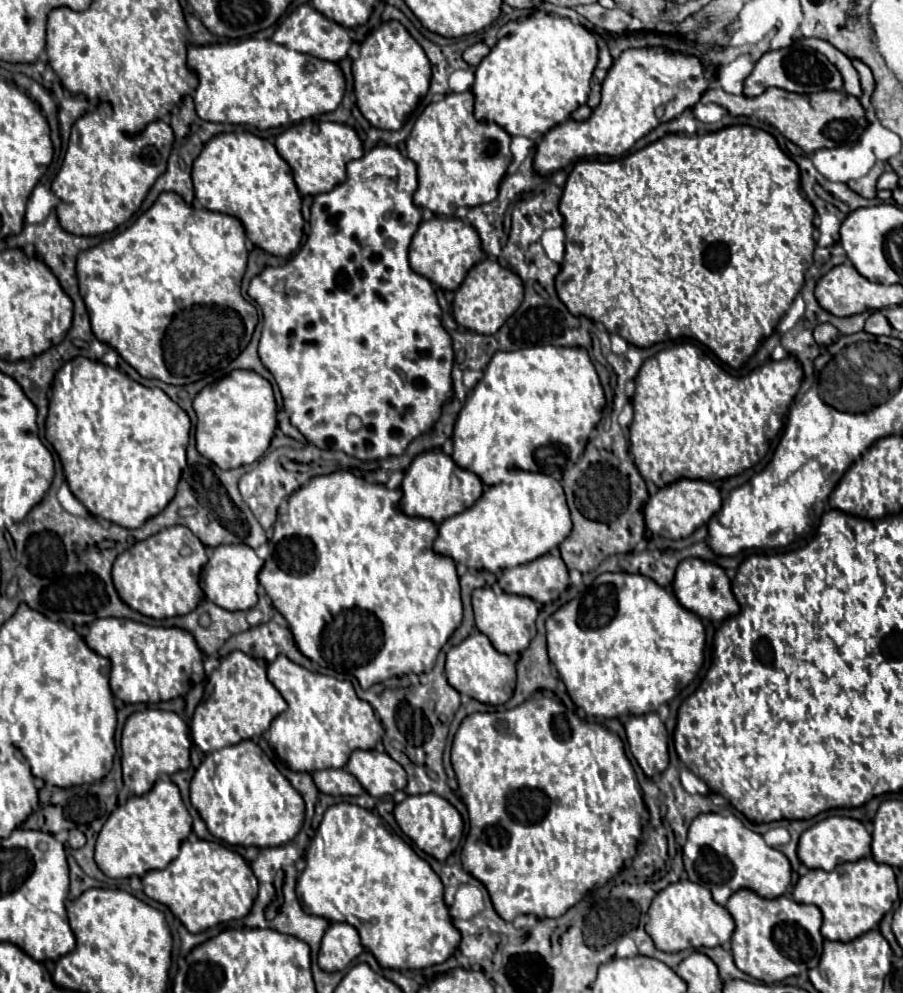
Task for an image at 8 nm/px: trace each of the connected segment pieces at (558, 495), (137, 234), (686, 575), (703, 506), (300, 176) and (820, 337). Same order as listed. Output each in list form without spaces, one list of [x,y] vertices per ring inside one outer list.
[[[511,470],[507,480],[485,488],[475,506],[441,522],[433,550],[467,568],[499,572],[551,552],[569,534],[571,518],[561,484],[547,474]]]
[[[163,192],[155,200],[155,204],[147,212],[143,212],[129,228],[125,228],[111,240],[101,242],[95,248],[83,250],[77,258],[79,292],[87,306],[93,334],[99,338],[99,342],[105,342],[113,350],[117,350],[117,354],[127,364],[131,364],[143,378],[151,378],[151,380],[155,378],[155,380],[161,380],[161,382],[173,384],[173,386],[187,386],[191,382],[205,378],[207,374],[215,372],[215,368],[219,368],[219,370],[227,368],[249,344],[251,334],[257,326],[257,310],[241,294],[241,280],[243,280],[245,268],[247,268],[247,246],[245,246],[243,224],[229,214],[219,214],[219,212],[211,212],[211,210],[193,210],[193,206],[185,204],[183,198],[179,198],[179,194],[175,194],[175,192]]]
[[[697,558],[683,560],[679,564],[679,570],[675,572],[673,590],[675,590],[675,598],[679,600],[679,604],[683,608],[691,610],[693,614],[697,614],[699,618],[721,622],[725,618],[739,614],[739,604],[735,602],[735,596],[731,594],[731,582],[729,582],[727,574],[723,572],[723,568],[719,568],[711,562],[703,562]]]
[[[679,480],[649,496],[643,512],[645,512],[645,524],[653,534],[679,540],[691,536],[699,526],[707,524],[709,518],[715,512],[719,512],[719,508],[721,508],[721,494],[711,482]]]
[[[299,122],[287,128],[275,140],[277,152],[291,166],[295,184],[301,196],[317,196],[321,192],[331,192],[337,184],[345,182],[345,166],[349,160],[363,156],[363,144],[353,128],[337,122],[321,122],[321,130],[313,132],[313,122]]]
[[[819,324],[813,334],[815,334],[815,342],[817,342],[819,346],[829,346],[829,344],[833,344],[833,342],[837,340],[837,336],[839,336],[839,332],[837,332],[831,324]]]

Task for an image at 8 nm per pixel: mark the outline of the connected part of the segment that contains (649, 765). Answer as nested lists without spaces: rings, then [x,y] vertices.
[[[651,712],[643,716],[631,716],[625,724],[631,754],[639,762],[647,778],[661,774],[669,764],[667,754],[667,730],[661,718]]]

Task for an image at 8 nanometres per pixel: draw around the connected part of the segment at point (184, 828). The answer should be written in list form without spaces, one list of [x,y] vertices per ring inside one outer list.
[[[161,778],[151,792],[131,796],[111,812],[95,844],[95,862],[109,878],[143,876],[149,870],[163,870],[179,854],[179,846],[189,834],[191,816],[181,800],[179,788],[171,780]]]

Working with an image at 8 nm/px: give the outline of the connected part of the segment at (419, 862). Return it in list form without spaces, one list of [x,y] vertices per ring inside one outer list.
[[[335,804],[327,808],[321,826],[307,848],[307,868],[297,880],[297,898],[303,908],[329,922],[347,922],[357,928],[363,946],[375,956],[381,968],[421,970],[443,964],[459,946],[461,934],[453,926],[449,908],[443,900],[443,884],[431,866],[399,836],[389,832],[383,818],[373,810],[355,804]]]

